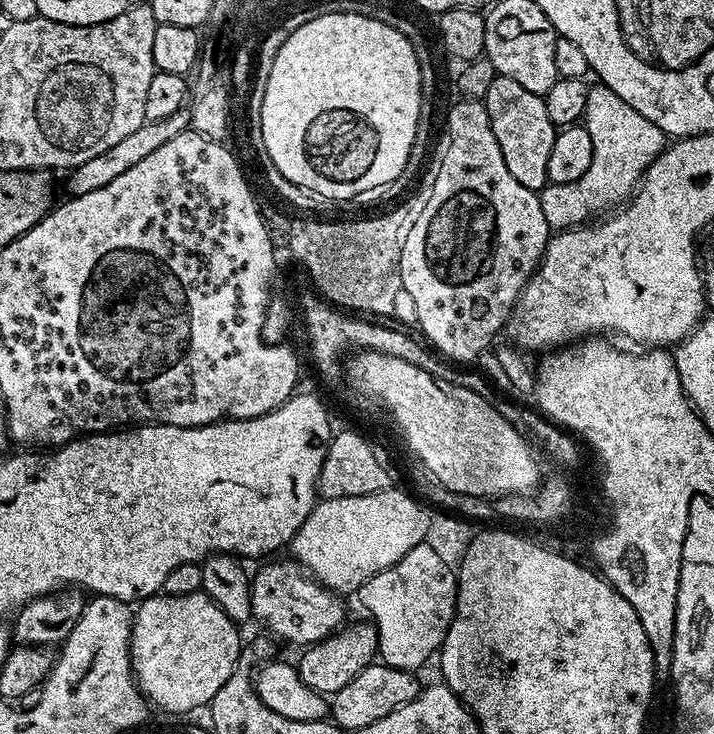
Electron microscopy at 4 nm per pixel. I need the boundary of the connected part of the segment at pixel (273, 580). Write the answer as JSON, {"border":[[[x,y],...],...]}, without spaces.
{"border":[[[288,560],[264,562],[251,577],[250,606],[252,620],[260,623],[277,641],[307,646],[325,640],[345,623],[344,604],[337,593],[316,581],[299,564]]]}

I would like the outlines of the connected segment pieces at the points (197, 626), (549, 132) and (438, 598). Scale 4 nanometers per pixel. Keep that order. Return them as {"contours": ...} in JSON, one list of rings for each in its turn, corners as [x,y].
{"contours":[[[[202,590],[185,596],[157,594],[139,601],[132,617],[132,675],[149,705],[157,704],[164,712],[192,712],[203,704],[211,705],[214,694],[222,690],[240,661],[240,632],[238,625]]],[[[497,74],[482,103],[510,174],[514,174],[514,178],[518,178],[518,182],[531,192],[539,193],[548,184],[546,162],[550,162],[550,150],[554,150],[554,138],[558,131],[557,125],[550,122],[550,114],[546,114],[543,96],[536,96],[526,90],[526,86],[518,86],[514,78]]],[[[423,540],[418,546],[414,546],[414,549],[408,551],[394,566],[379,571],[359,587],[356,599],[371,614],[369,617],[376,626],[376,633],[379,636],[377,655],[381,663],[394,669],[414,672],[431,655],[433,657],[439,651],[456,609],[457,579],[455,569],[442,561],[434,549]]]]}

